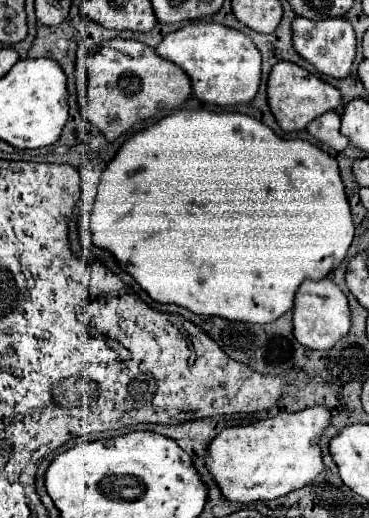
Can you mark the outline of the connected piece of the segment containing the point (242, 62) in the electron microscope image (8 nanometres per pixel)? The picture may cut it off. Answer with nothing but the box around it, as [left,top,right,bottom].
[157,22,261,106]

